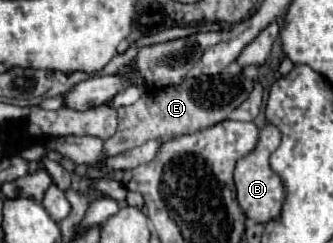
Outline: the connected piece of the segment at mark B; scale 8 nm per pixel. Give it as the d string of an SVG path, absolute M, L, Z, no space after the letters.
M267 123L259 133L259 143L255 151L251 151L247 157L237 161L235 167L235 187L237 187L237 201L247 213L251 221L257 223L269 223L277 215L281 215L281 207L285 205L285 183L281 183L281 177L269 167L269 157L277 147L281 145L281 131L279 127L273 127Z

